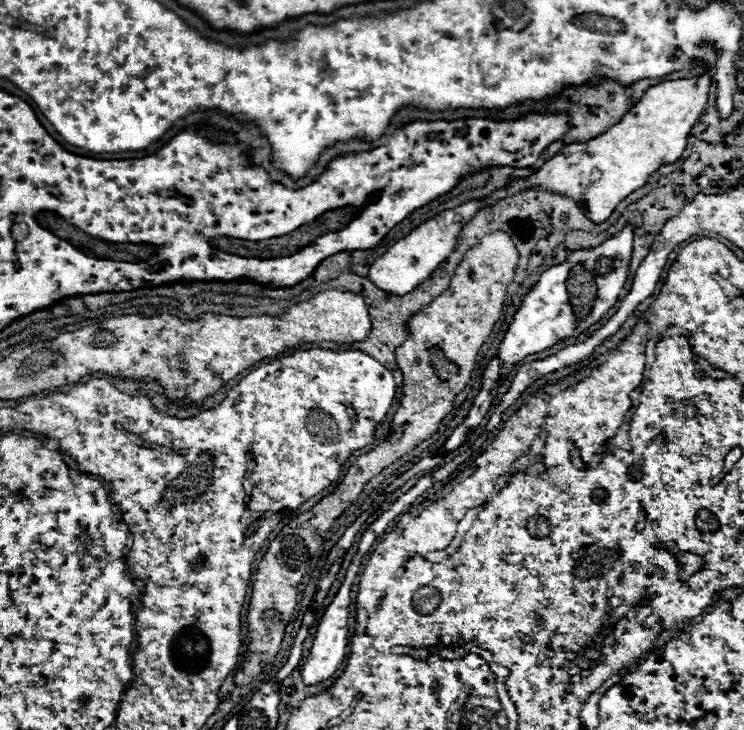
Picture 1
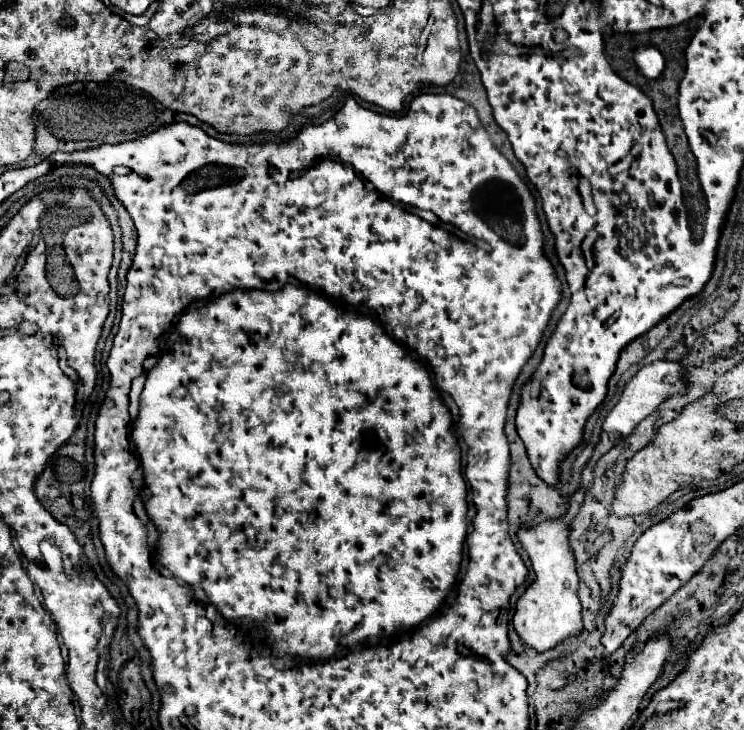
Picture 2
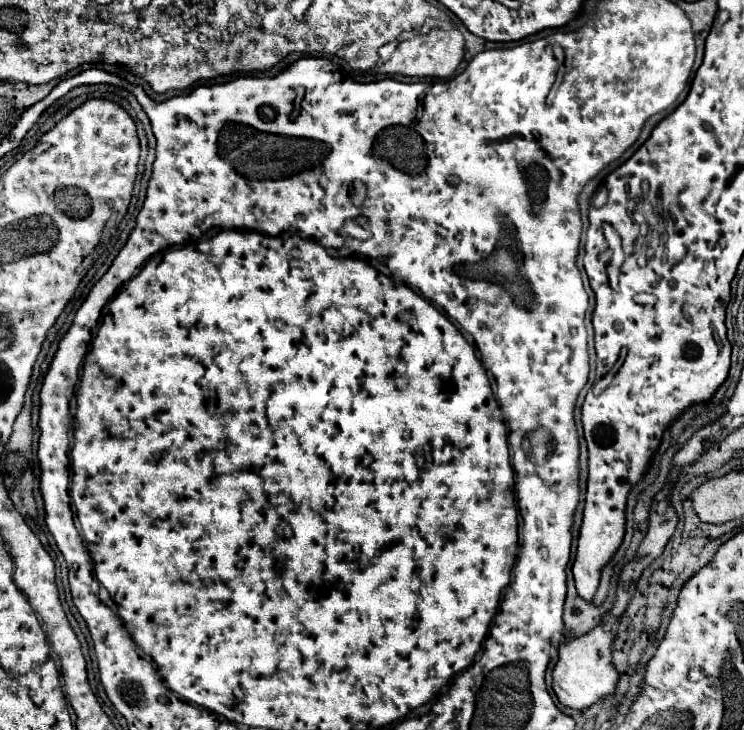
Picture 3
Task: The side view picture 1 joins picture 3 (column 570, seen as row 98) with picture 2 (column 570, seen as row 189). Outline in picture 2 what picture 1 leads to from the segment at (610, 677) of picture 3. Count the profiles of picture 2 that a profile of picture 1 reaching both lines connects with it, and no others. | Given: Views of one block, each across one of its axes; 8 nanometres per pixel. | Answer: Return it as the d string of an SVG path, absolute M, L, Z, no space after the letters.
M566 512L562 518L558 520L548 520L548 522L542 522L538 526L532 526L532 528L522 528L518 538L524 546L524 550L528 552L530 556L530 562L532 562L532 568L536 572L536 580L528 586L528 590L518 598L516 602L516 612L514 612L514 618L512 618L512 624L514 624L514 630L518 632L518 636L522 638L522 642L530 648L534 648L536 652L546 652L554 646L558 646L560 642L572 638L572 636L578 636L584 628L584 622L582 622L582 604L578 600L578 574L576 574L576 558L574 558L574 552L572 552L572 546L570 546L570 522L572 522L572 512Z

